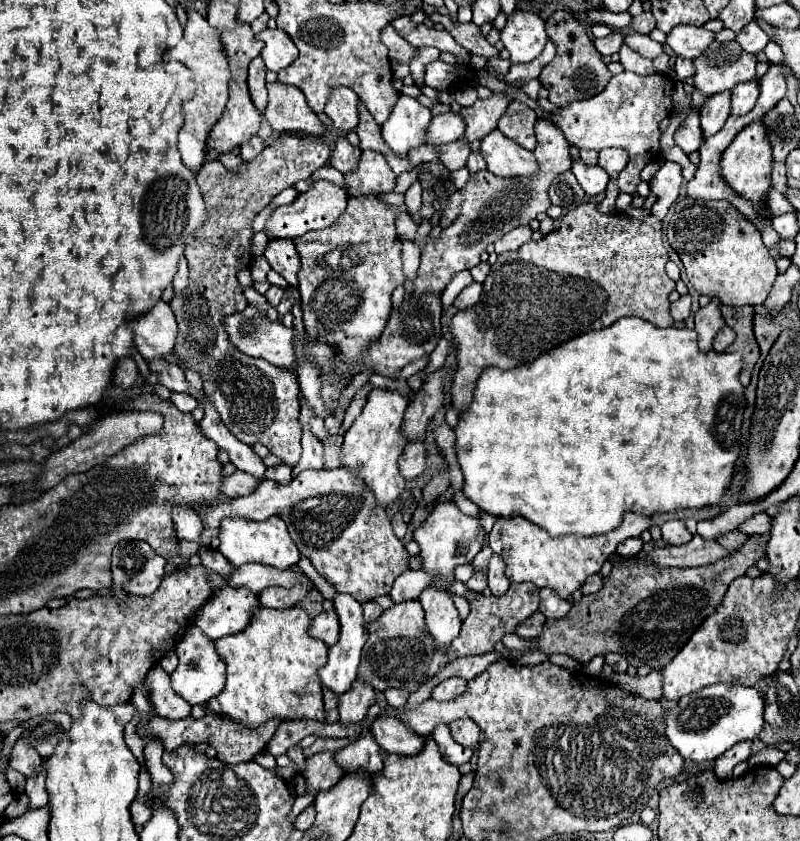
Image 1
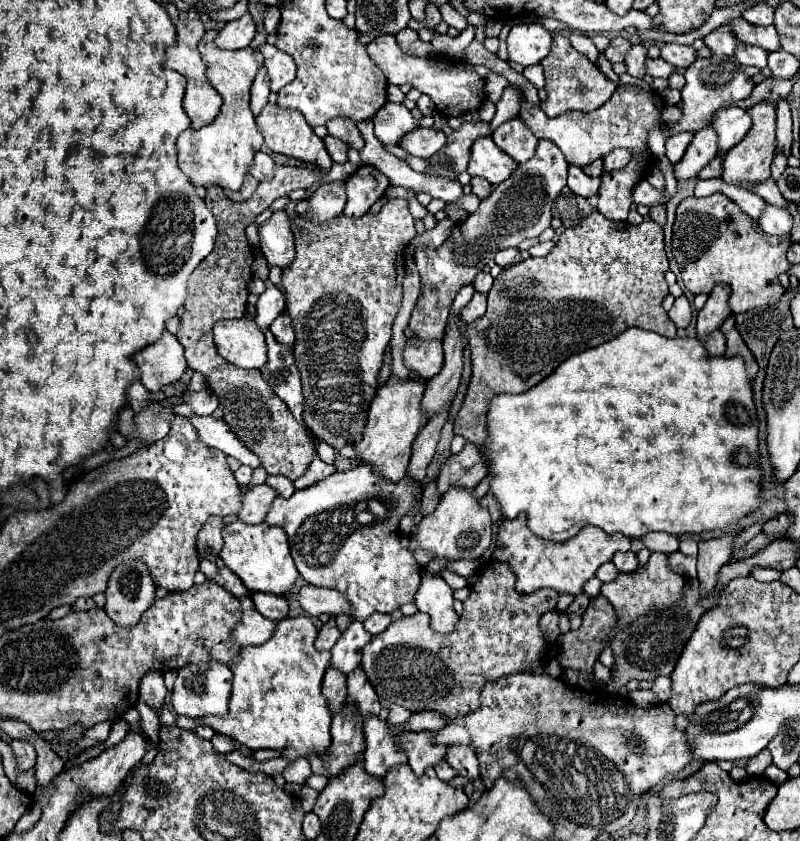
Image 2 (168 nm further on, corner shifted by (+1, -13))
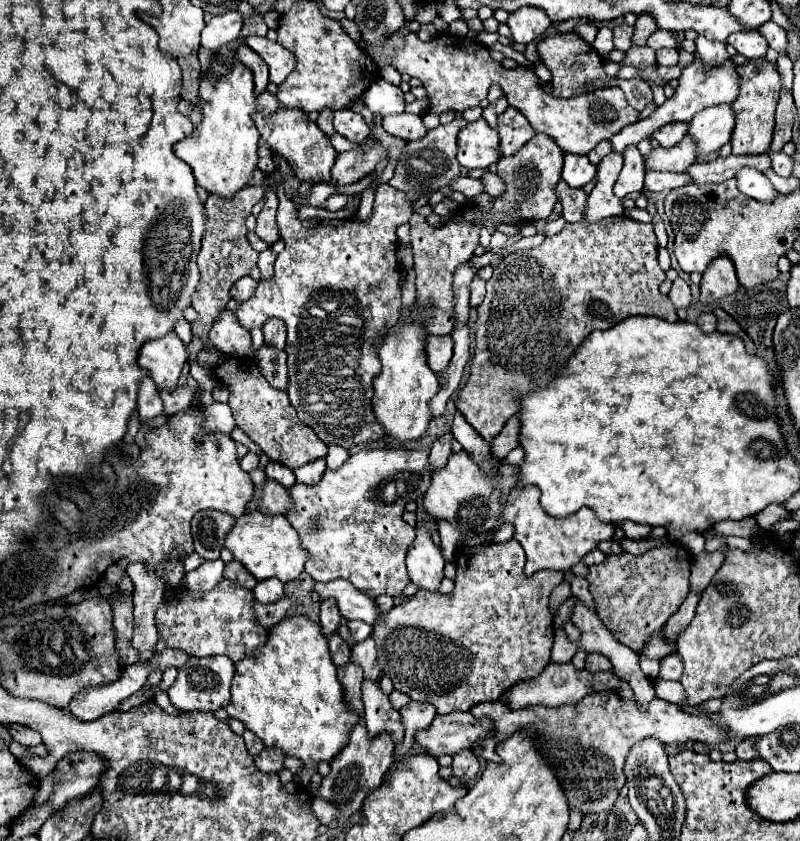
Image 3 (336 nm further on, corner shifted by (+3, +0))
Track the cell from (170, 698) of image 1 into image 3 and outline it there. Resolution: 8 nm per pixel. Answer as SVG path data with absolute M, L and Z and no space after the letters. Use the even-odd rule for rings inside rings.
M142 562L128 564L128 576L134 582L134 636L132 646L138 650L138 662L148 662L156 652L158 632L154 626L154 612L164 600L166 586L156 578L150 566Z

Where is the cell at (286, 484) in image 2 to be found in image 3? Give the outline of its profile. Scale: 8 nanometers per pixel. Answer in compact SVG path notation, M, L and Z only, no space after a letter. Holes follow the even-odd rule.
M268 462L268 466L266 466L264 470L266 470L266 476L268 476L268 478L272 478L272 480L280 482L284 488L290 488L290 486L296 482L294 472L292 472L288 466L284 466L284 464Z

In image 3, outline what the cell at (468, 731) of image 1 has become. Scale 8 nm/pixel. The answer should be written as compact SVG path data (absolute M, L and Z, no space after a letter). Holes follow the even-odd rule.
M462 750L460 754L454 754L452 758L454 758L454 762L452 762L454 776L468 782L478 774L480 764L478 764L478 758L472 754L472 750Z

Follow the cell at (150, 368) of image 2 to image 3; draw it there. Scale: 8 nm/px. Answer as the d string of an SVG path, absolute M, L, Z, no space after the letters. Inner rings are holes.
M172 330L164 338L148 340L140 348L138 366L148 372L148 376L156 382L158 388L174 390L186 360L186 346Z

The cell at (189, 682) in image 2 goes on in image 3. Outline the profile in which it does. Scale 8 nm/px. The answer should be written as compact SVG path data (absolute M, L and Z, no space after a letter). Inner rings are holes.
M190 656L184 666L178 668L176 682L170 686L168 696L170 702L182 710L182 712L194 712L194 710L218 710L230 702L230 682L234 676L234 662L228 656L208 656L208 658L196 658Z

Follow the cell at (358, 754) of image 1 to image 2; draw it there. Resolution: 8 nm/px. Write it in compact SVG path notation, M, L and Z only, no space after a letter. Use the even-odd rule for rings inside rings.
M366 715L364 737L364 765L370 775L382 779L390 767L408 761L406 753L396 747L396 735L392 735L390 723L382 721L378 715Z

